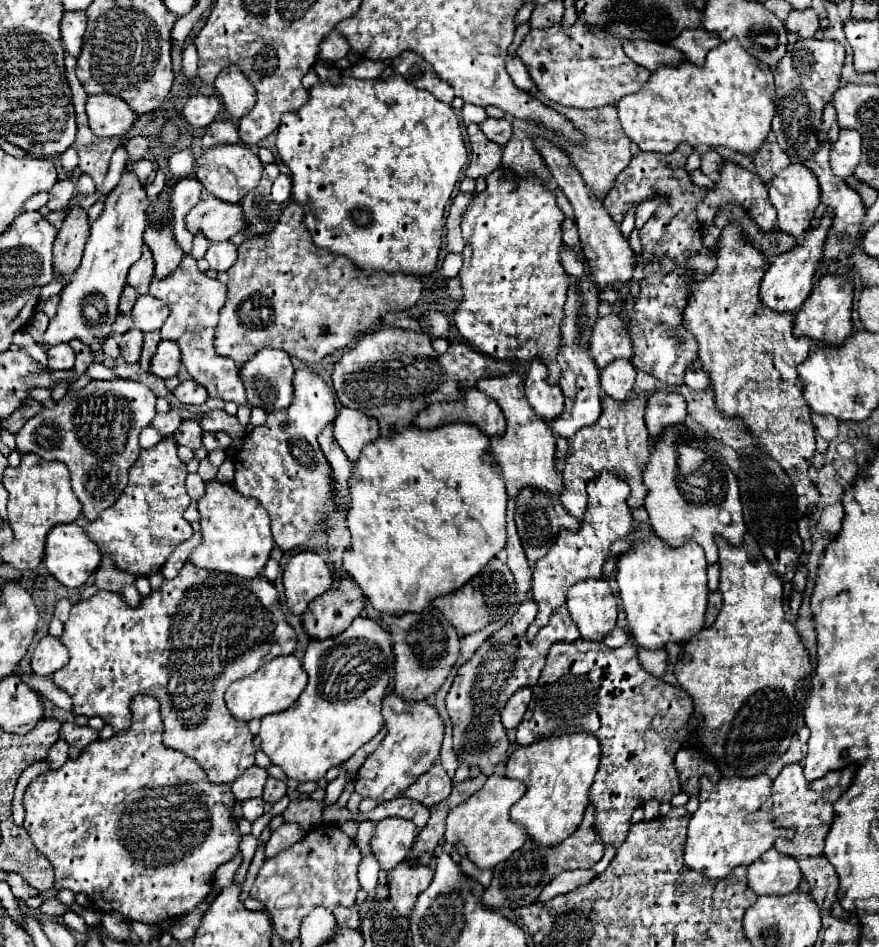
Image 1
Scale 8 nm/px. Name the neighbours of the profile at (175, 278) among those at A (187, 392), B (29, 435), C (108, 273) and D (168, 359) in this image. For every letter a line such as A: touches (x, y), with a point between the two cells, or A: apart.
A: touches (201, 386)
B: apart
C: apart
D: touches (177, 347)

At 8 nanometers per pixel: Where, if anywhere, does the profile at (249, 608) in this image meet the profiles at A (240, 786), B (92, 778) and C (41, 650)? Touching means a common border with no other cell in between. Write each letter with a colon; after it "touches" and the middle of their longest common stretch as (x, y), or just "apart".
A: touches (242, 773)
B: touches (162, 737)
C: touches (68, 654)

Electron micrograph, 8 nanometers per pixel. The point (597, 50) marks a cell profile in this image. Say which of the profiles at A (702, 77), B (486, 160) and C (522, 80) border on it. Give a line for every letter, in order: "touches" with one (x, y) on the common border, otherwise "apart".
A: touches (635, 92)
B: apart
C: touches (527, 69)

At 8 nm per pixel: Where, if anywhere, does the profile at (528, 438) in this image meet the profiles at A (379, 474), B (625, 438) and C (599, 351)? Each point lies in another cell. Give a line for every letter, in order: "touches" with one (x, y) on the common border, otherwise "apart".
A: touches (494, 465)
B: touches (562, 483)
C: apart

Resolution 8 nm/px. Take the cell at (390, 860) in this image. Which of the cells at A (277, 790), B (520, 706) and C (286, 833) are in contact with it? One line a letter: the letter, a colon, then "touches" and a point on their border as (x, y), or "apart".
A: apart
B: apart
C: apart

